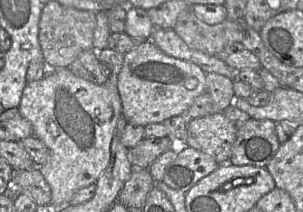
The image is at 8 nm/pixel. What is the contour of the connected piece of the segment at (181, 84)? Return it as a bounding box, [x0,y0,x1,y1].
[117,40,207,126]

